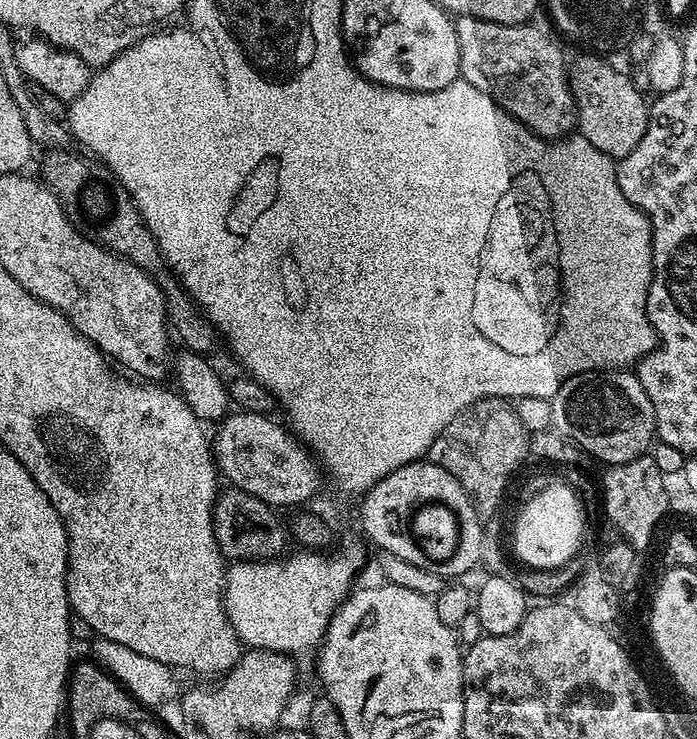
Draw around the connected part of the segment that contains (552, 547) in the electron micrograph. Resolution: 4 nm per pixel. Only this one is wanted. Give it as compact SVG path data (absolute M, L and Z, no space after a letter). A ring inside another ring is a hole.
M548 484L541 492L536 492L528 501L519 505L524 512L520 517L516 532L516 547L525 560L532 564L555 564L565 567L576 556L580 543L584 540L584 509L580 493L570 484Z

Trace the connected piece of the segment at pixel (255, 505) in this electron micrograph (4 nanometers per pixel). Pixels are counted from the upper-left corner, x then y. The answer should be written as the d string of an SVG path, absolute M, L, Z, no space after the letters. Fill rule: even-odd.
M228 488L217 495L212 522L219 550L230 560L275 559L285 553L288 530L280 522L277 511L253 495L240 489Z

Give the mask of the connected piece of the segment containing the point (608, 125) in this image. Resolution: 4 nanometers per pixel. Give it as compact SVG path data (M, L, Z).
M607 62L588 64L584 72L573 71L570 76L572 97L576 100L576 123L579 135L598 146L602 154L619 158L630 154L642 134L646 134L649 105L644 104L645 93L632 84L629 77L618 73Z

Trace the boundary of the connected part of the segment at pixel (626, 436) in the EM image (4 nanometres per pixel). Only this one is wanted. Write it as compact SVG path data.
M601 370L583 372L581 376L562 382L558 394L551 398L554 406L554 428L561 436L572 441L588 453L593 461L601 460L601 465L625 464L645 455L653 447L656 436L656 415L646 390L642 390L640 379L628 370Z

